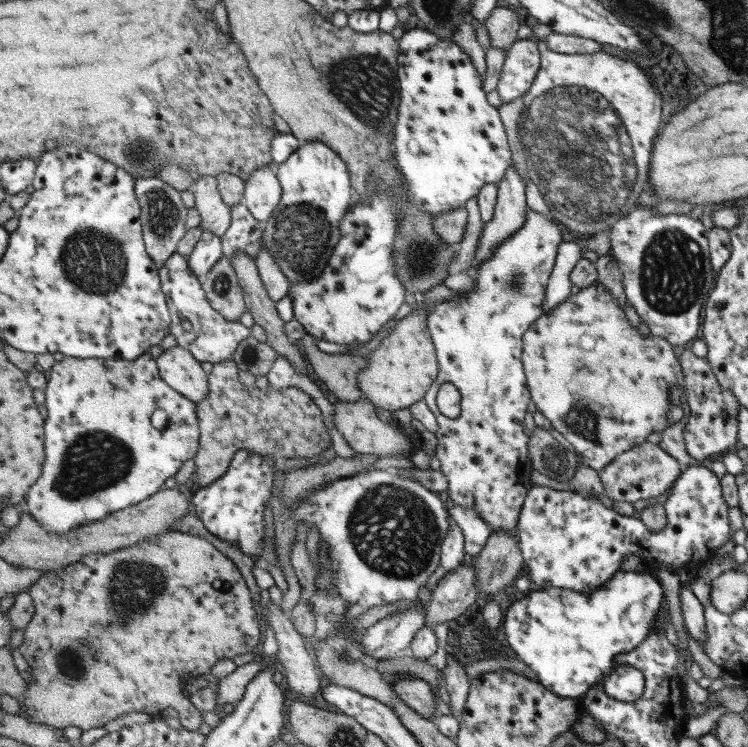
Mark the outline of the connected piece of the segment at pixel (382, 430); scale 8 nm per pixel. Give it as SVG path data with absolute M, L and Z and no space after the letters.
M367 397L361 398L360 401L345 402L340 401L335 406L335 428L345 436L345 440L349 442L351 449L357 453L367 456L393 456L395 453L403 454L405 451L411 451L413 444L409 440L409 436L394 426L381 421L375 412L375 403Z

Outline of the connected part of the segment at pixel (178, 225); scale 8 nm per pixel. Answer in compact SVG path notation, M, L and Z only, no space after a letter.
M158 176L136 179L136 196L142 209L140 220L144 228L144 242L153 261L162 268L178 252L179 242L189 230L186 223L190 210L183 203L182 191Z

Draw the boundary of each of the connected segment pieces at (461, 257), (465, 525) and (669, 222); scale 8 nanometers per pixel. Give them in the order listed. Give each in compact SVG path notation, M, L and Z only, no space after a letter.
M473 198L467 202L468 226L463 241L458 245L455 263L451 267L451 272L468 271L474 266L477 257L477 248L479 248L486 223L482 220L482 213L478 199Z
M454 504L451 514L464 530L466 552L472 557L479 556L491 537L491 525L479 515L473 507L461 507Z
M634 208L609 231L609 252L617 260L623 274L623 293L625 302L635 309L639 320L644 322L652 336L663 338L670 346L682 346L695 338L701 324L701 307L704 306L708 292L713 288L716 272L710 266L708 241L705 228L697 220L684 214L652 216L653 208Z

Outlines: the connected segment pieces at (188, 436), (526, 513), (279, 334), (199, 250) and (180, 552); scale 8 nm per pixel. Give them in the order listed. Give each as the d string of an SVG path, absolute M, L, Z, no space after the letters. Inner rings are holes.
M145 353L143 357L137 358L136 361L125 360L107 360L106 358L77 358L65 356L62 361L54 363L50 370L50 380L46 388L46 407L48 414L45 416L45 450L46 461L44 464L44 473L39 478L36 485L29 491L25 508L25 512L29 512L49 531L53 533L69 533L73 529L88 525L89 523L100 521L109 514L119 512L119 510L127 509L133 505L139 505L140 502L147 501L155 493L164 488L165 480L173 478L183 462L193 460L200 449L199 439L199 418L197 418L197 403L180 391L175 390L164 377L160 374L160 367L157 359ZM155 410L164 410L167 414L169 423L167 428L157 430L151 424L151 416Z
M693 462L682 468L678 478L662 499L665 528L657 532L642 527L640 519L603 508L599 501L589 494L584 493L584 496L581 496L574 491L534 485L533 490L529 491L529 498L526 498L518 526L520 547L525 557L525 564L529 568L532 586L545 589L551 587L575 589L577 592L589 593L593 589L601 588L601 585L608 584L614 574L621 570L622 560L630 554L638 556L646 567L667 566L675 572L680 569L693 569L695 566L707 563L712 558L713 552L731 538L727 503L723 500L719 483L719 478L711 472L709 465Z
M237 251L232 257L233 267L236 268L236 274L240 278L241 286L244 287L244 297L247 302L247 310L249 314L253 316L256 324L261 326L265 333L267 333L268 341L271 346L278 352L279 355L283 355L295 365L295 369L303 375L307 375L307 364L305 364L305 356L301 355L299 346L296 346L293 342L289 341L289 338L285 336L285 320L281 318L280 311L277 310L277 303L269 296L268 290L265 288L264 280L261 279L260 271L258 270L255 260L248 256L243 251Z
M205 231L195 250L187 257L190 272L199 280L206 277L224 257L222 238Z
M167 531L161 535L147 537L145 541L137 542L137 545L123 547L110 553L87 555L81 561L77 561L61 572L47 572L30 587L29 594L35 606L33 619L24 628L23 642L18 647L22 656L26 659L28 667L32 669L32 682L28 683L24 695L26 714L36 723L51 725L58 729L78 727L81 730L104 727L107 722L117 720L125 714L140 712L151 717L157 717L167 708L178 712L180 725L190 731L205 729L205 718L201 710L193 706L189 696L183 694L183 686L200 675L210 674L211 668L225 658L232 659L239 654L249 654L256 650L261 642L261 611L255 610L251 592L247 588L247 582L241 574L241 570L235 566L235 562L223 552L219 552L211 542L197 535L181 531Z

